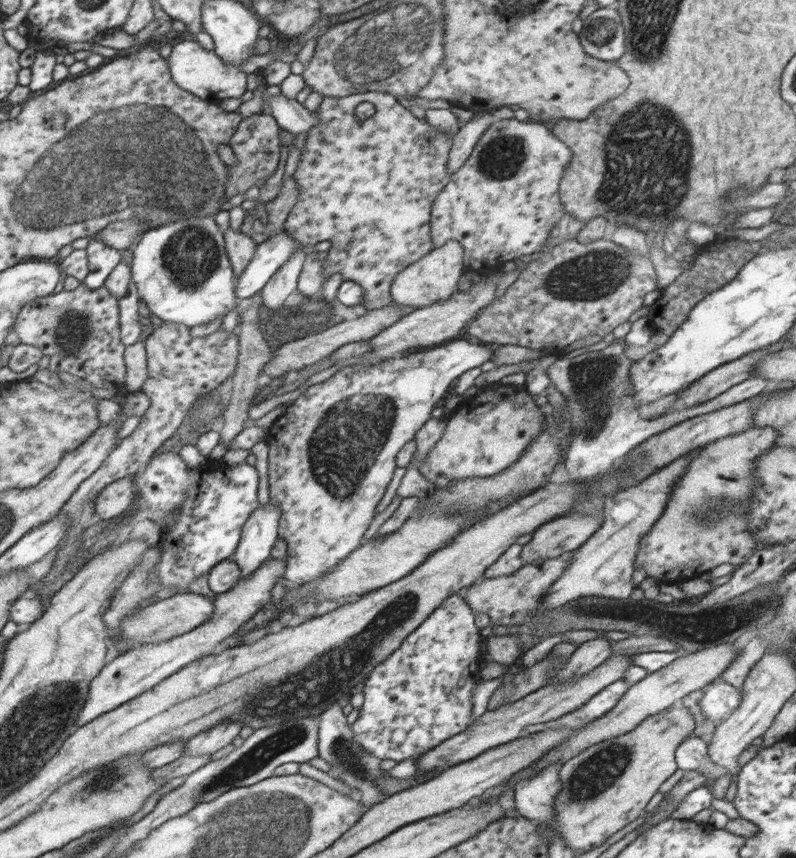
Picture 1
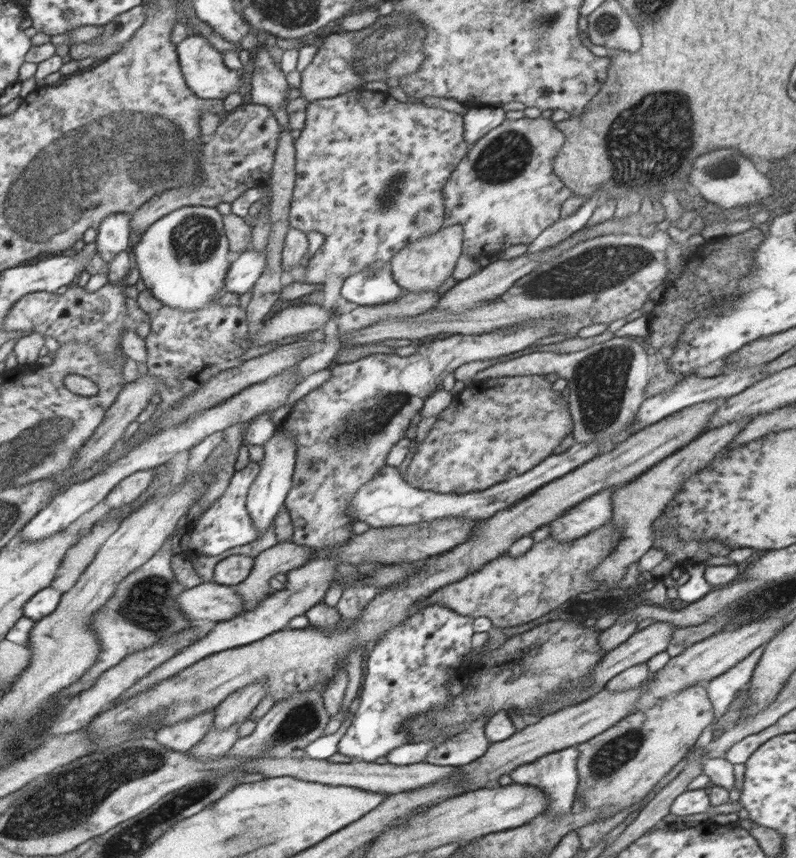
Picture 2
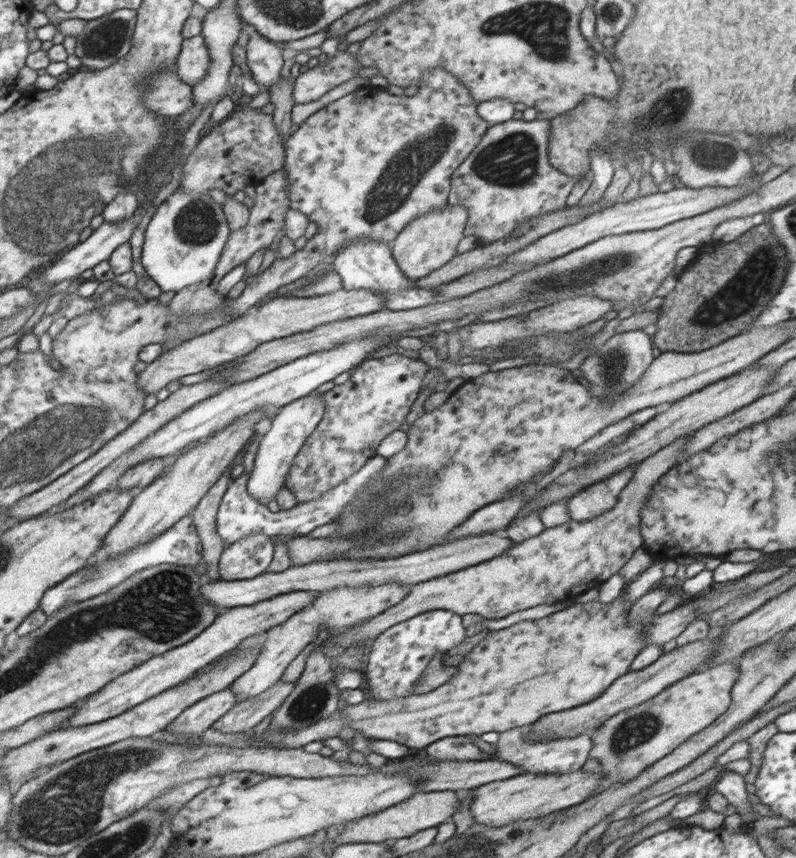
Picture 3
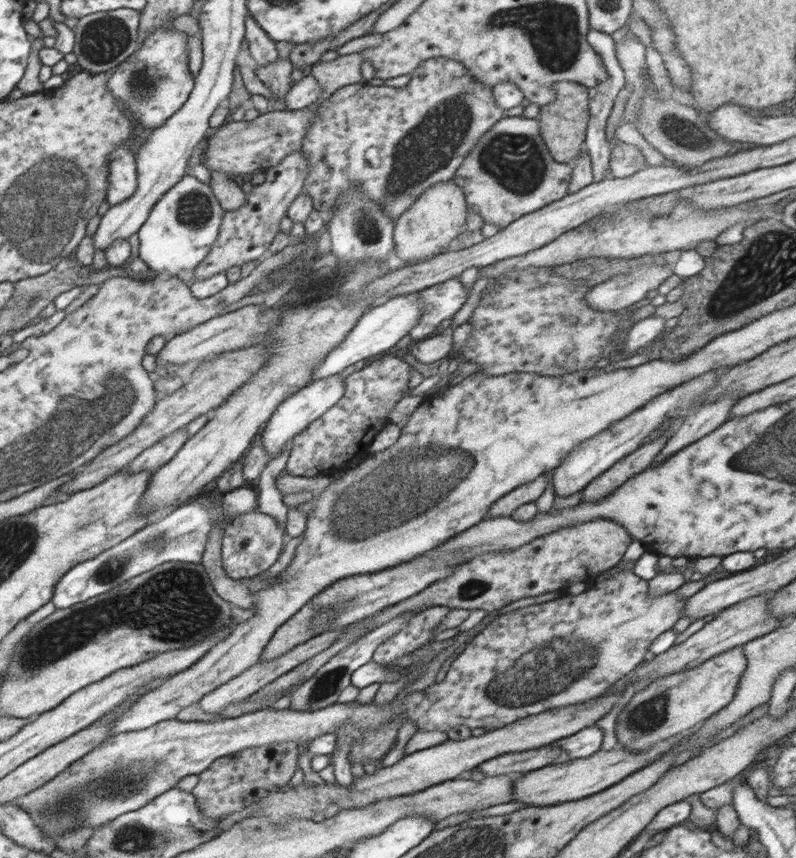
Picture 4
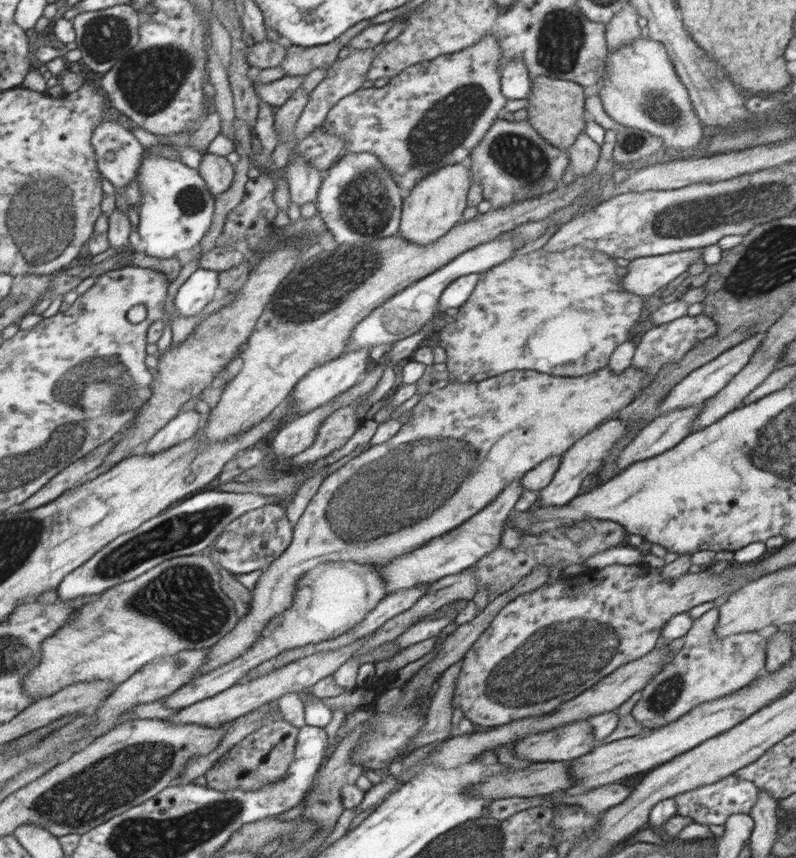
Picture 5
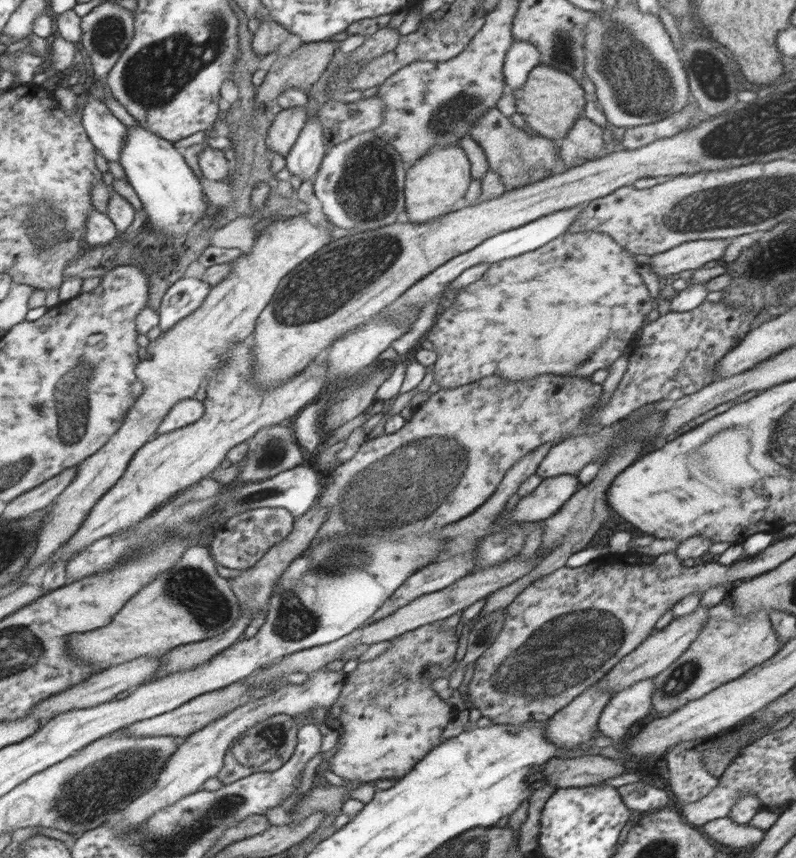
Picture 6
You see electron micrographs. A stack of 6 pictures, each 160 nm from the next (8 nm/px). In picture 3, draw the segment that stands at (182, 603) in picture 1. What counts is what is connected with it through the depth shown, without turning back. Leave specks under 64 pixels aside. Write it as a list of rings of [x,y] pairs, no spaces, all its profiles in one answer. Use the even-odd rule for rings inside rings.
[[[503,531],[487,532],[476,536],[462,536],[444,545],[429,546],[421,548],[419,552],[410,553],[400,558],[388,558],[388,560],[330,560],[313,562],[304,566],[291,566],[284,572],[264,572],[248,580],[233,581],[210,581],[202,586],[205,600],[209,600],[222,611],[238,606],[250,606],[260,601],[265,601],[275,596],[280,596],[296,591],[318,591],[327,592],[333,588],[358,588],[365,584],[386,584],[397,582],[398,584],[415,585],[426,580],[432,580],[439,576],[456,572],[462,568],[468,568],[475,564],[492,560],[496,556],[507,553],[515,544],[510,538],[504,536]]]

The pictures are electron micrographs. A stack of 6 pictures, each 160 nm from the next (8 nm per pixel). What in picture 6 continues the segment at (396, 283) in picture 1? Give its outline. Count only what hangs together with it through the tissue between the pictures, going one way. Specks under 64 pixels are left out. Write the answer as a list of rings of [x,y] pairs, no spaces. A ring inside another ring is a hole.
[[[459,144],[435,146],[414,164],[406,167],[405,209],[409,222],[423,224],[452,213],[454,204],[464,198],[471,181],[471,162]]]

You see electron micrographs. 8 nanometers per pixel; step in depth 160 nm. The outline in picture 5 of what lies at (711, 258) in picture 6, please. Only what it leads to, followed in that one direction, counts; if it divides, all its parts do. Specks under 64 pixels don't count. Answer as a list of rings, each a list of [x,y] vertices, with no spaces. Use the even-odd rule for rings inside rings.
[[[703,249],[681,250],[658,256],[635,258],[627,266],[627,274],[621,278],[626,292],[648,297],[674,278],[686,272],[696,259],[702,259]]]

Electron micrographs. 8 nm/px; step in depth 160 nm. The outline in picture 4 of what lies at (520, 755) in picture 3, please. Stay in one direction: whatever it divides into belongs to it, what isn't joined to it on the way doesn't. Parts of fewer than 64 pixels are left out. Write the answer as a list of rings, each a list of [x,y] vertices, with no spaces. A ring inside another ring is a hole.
[[[594,724],[575,732],[573,735],[554,741],[553,744],[557,744],[557,747],[567,754],[565,760],[586,758],[600,751],[603,739],[602,731]]]

